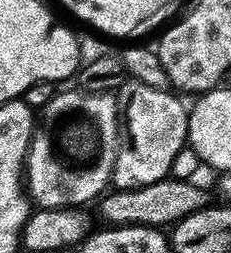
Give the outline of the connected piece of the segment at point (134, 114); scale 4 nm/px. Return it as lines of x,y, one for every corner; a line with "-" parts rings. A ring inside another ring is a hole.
136,81
126,82
125,86
121,88
119,92
119,98
125,102
125,127
123,123
123,135
125,131
125,148
122,146
117,152
117,164
115,165
115,173
113,174
112,186
118,190
138,189
140,187
155,185
157,182
161,182
164,179
170,178
173,173
173,166
175,165
175,157
179,157
179,153
185,148
189,142
189,117
191,114
190,108
185,107
186,100
178,97
172,90
166,89
165,87
152,87
146,83
138,83

